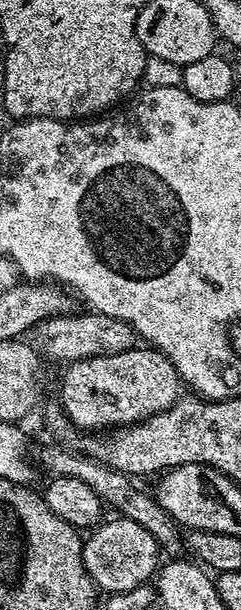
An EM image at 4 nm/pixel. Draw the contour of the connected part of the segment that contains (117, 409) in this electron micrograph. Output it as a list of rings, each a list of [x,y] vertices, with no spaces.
[[[134,347],[102,357],[88,357],[68,366],[61,381],[59,404],[66,417],[81,431],[109,431],[145,421],[179,400],[183,382],[171,359],[152,347]]]

